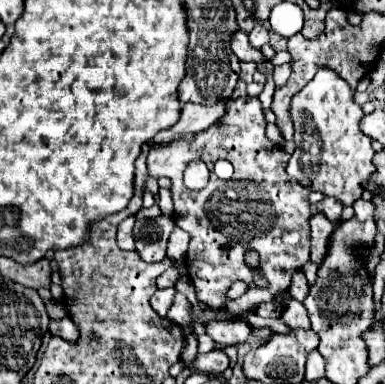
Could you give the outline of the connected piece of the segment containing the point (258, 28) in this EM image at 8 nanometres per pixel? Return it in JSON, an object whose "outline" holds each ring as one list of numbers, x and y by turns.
{"outline":[[255,22,255,28,253,28,253,32,249,34,249,40,251,40,251,44,253,44,255,48,261,48,263,44,269,42,269,30,267,30,261,22]]}

